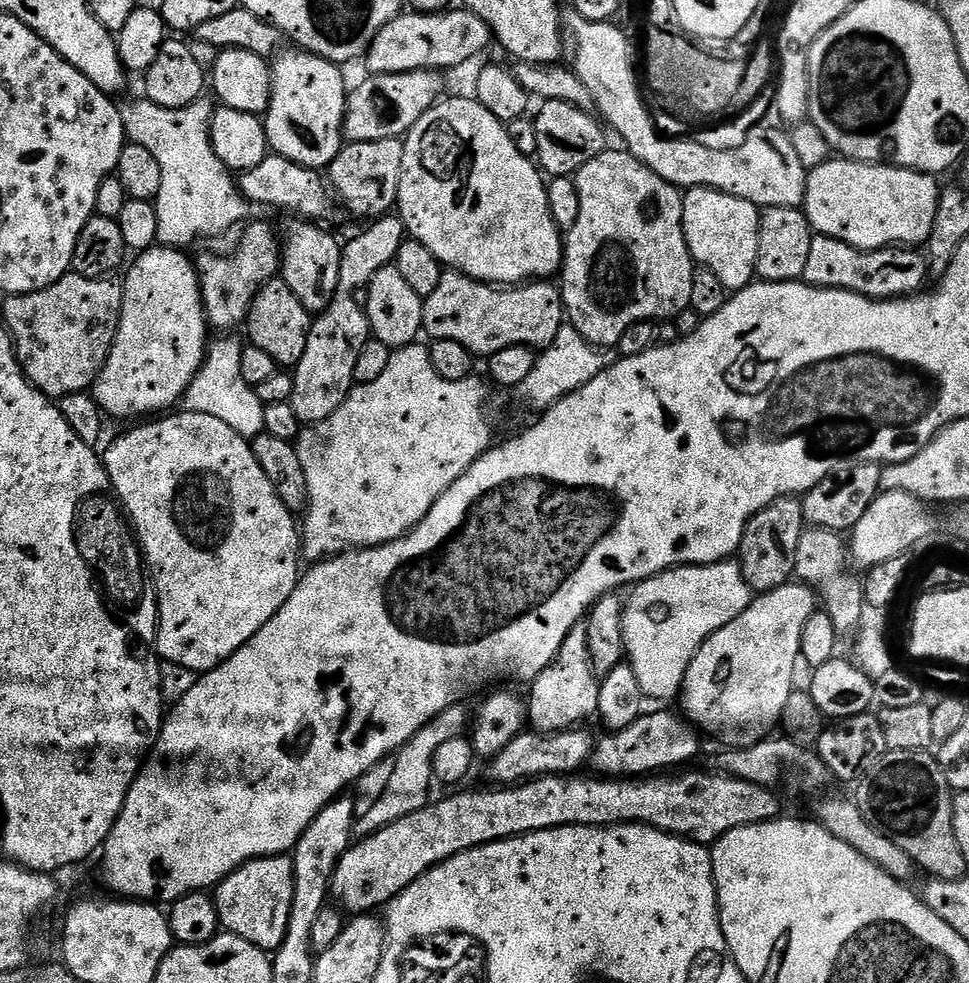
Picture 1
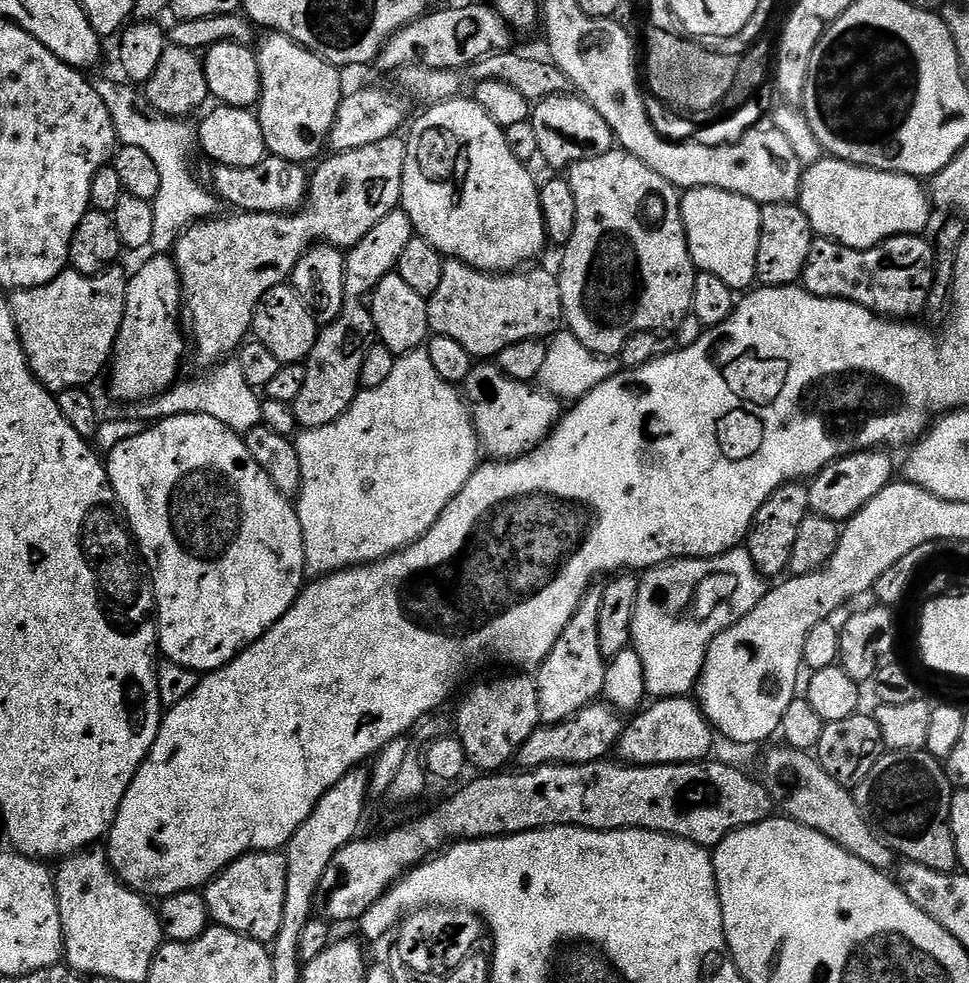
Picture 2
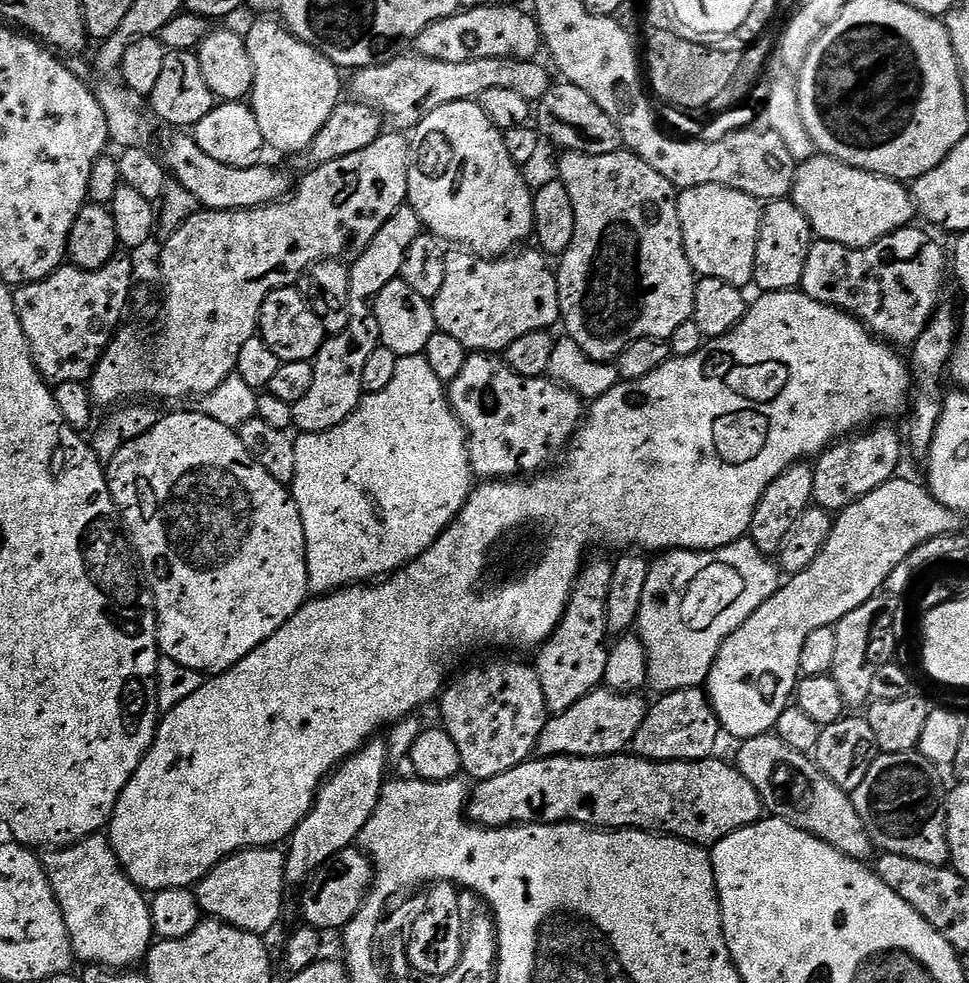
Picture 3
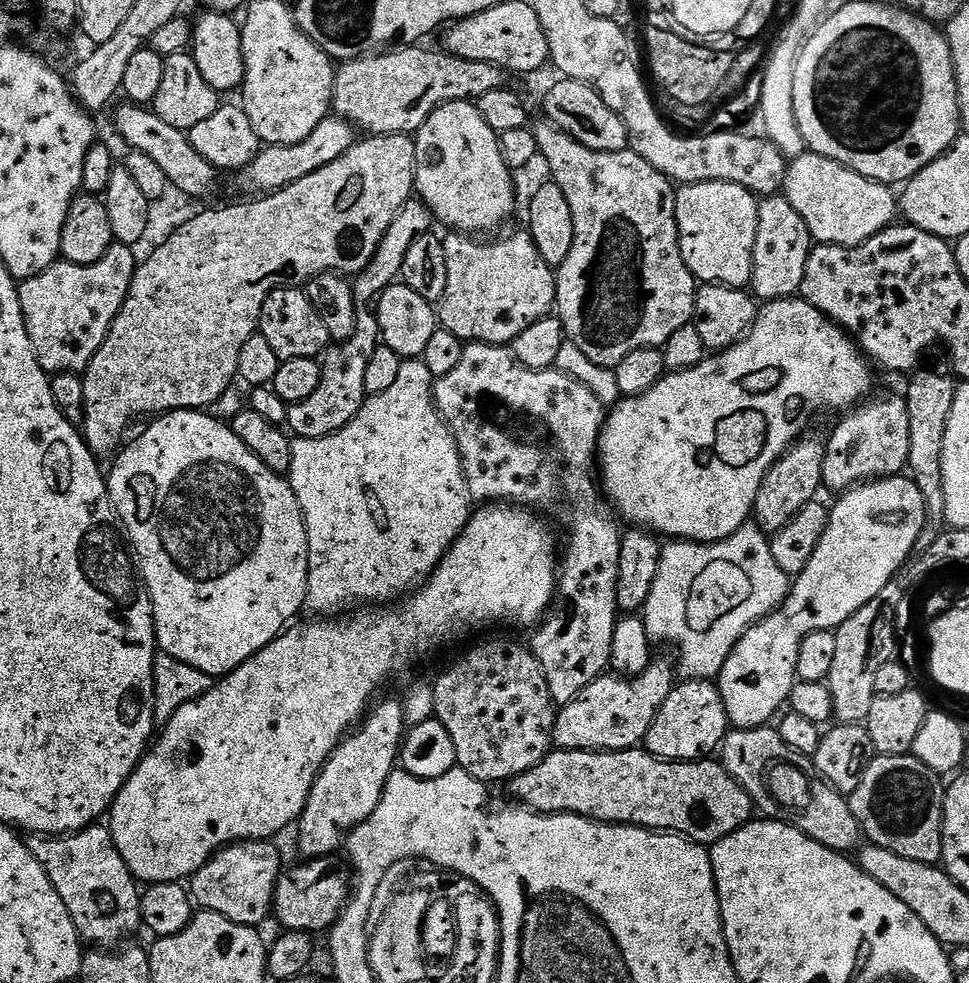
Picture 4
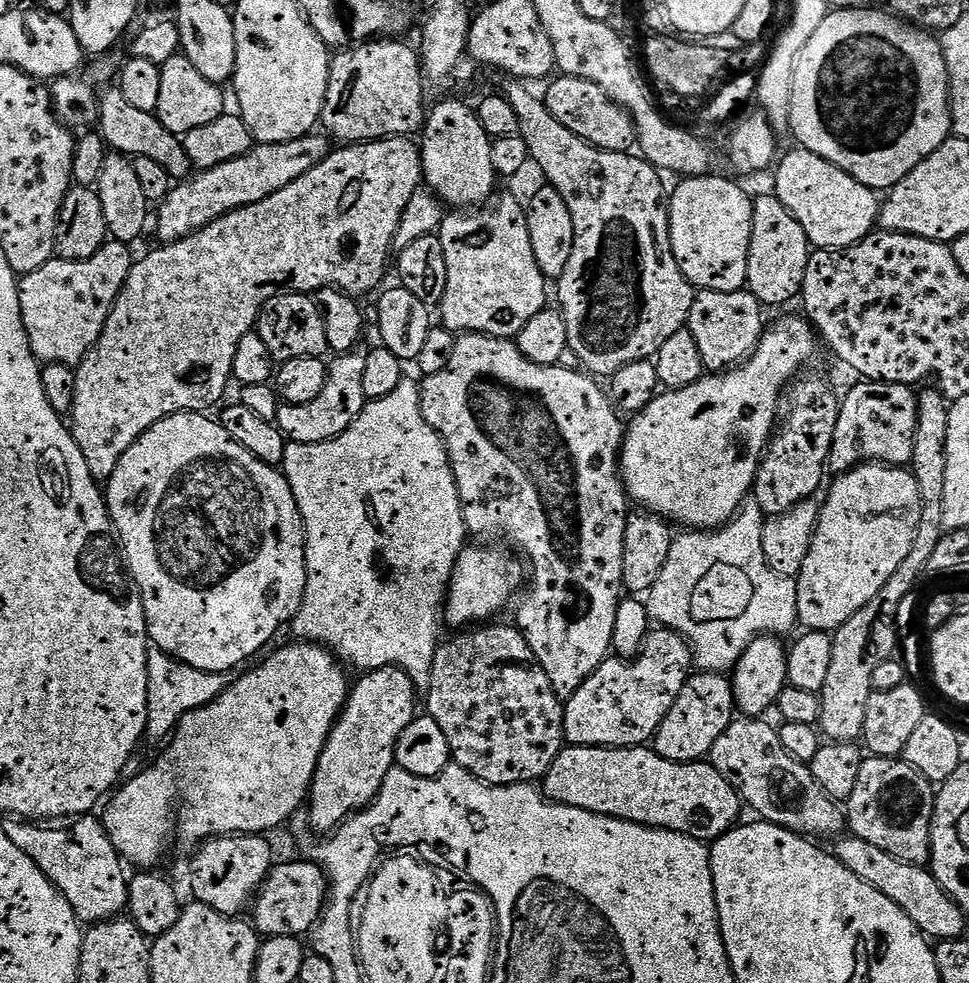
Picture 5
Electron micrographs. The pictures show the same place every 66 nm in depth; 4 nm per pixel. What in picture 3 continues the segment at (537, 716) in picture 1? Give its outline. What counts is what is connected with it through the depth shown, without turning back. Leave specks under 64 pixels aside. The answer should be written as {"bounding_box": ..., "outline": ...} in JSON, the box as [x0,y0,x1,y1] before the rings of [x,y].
{"bounding_box":[534,559,612,713],"outline":[[[589,559],[576,577],[572,586],[572,596],[568,599],[568,609],[560,619],[560,625],[552,632],[552,637],[545,640],[535,653],[534,667],[538,674],[538,682],[542,682],[542,694],[546,694],[546,706],[549,713],[570,710],[574,702],[586,698],[596,688],[604,684],[606,674],[606,658],[610,647],[610,633],[606,618],[606,598],[610,598],[610,574],[612,564],[604,560]]]}

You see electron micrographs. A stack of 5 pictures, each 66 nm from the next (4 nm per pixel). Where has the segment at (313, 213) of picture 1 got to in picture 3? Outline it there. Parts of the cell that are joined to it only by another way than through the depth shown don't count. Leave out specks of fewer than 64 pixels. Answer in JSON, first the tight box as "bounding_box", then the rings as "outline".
{"bounding_box":[158,126,294,212],"outline":[[[171,126],[163,129],[160,136],[158,155],[169,177],[175,183],[181,184],[190,194],[194,194],[197,205],[201,209],[214,212],[233,212],[247,208],[261,208],[284,199],[294,188],[291,180],[280,168],[271,168],[268,162],[261,162],[249,168],[225,166],[210,154],[205,154],[198,142],[187,131],[177,130]]]}

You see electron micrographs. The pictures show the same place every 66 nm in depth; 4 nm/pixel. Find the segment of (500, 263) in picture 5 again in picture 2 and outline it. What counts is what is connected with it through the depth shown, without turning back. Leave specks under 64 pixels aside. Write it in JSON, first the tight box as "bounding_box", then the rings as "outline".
{"bounding_box":[428,259,564,358],"outline":[[[445,259],[442,283],[428,302],[428,331],[433,336],[454,338],[454,342],[467,350],[474,358],[495,358],[506,346],[523,340],[544,340],[561,331],[564,324],[560,281],[555,271],[529,267],[527,270],[513,270],[507,274],[480,272],[460,260]]]}

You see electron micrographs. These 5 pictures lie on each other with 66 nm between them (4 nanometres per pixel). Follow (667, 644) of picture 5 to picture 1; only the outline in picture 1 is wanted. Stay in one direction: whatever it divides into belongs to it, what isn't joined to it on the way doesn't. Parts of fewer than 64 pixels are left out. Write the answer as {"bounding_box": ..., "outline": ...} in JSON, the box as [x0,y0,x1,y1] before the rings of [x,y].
{"bounding_box":[488,730,594,786],"outline":[[[525,730],[520,733],[506,750],[491,757],[488,776],[493,785],[515,786],[527,782],[538,776],[551,776],[553,774],[576,774],[581,771],[583,764],[587,765],[592,758],[594,736],[584,730],[569,730],[566,732],[553,732],[541,734],[535,730]]]}

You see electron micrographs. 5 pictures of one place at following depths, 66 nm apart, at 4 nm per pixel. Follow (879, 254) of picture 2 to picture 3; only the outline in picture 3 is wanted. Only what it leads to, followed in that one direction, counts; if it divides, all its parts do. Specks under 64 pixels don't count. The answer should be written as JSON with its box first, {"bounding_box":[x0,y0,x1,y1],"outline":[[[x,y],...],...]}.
{"bounding_box":[800,227,950,350],"outline":[[[916,227],[894,230],[865,248],[851,248],[833,240],[813,239],[810,254],[806,254],[806,270],[802,270],[800,288],[814,298],[814,302],[822,302],[837,308],[839,312],[849,312],[885,344],[900,350],[907,349],[915,344],[922,330],[926,330],[934,310],[945,295],[944,275],[950,272],[949,257],[948,260],[944,257],[939,242],[931,240],[922,229]]]}

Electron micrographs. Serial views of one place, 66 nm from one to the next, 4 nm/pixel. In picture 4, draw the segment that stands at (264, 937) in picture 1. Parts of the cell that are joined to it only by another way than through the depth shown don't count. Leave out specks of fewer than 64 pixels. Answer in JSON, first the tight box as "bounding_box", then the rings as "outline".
{"bounding_box":[190,840,282,928],"outline":[[[241,840],[239,844],[229,844],[212,855],[190,878],[190,891],[192,899],[203,911],[222,914],[230,918],[230,922],[245,924],[251,928],[260,926],[267,916],[271,917],[276,903],[276,883],[280,881],[282,865],[280,865],[280,852],[275,843],[266,840]]]}

